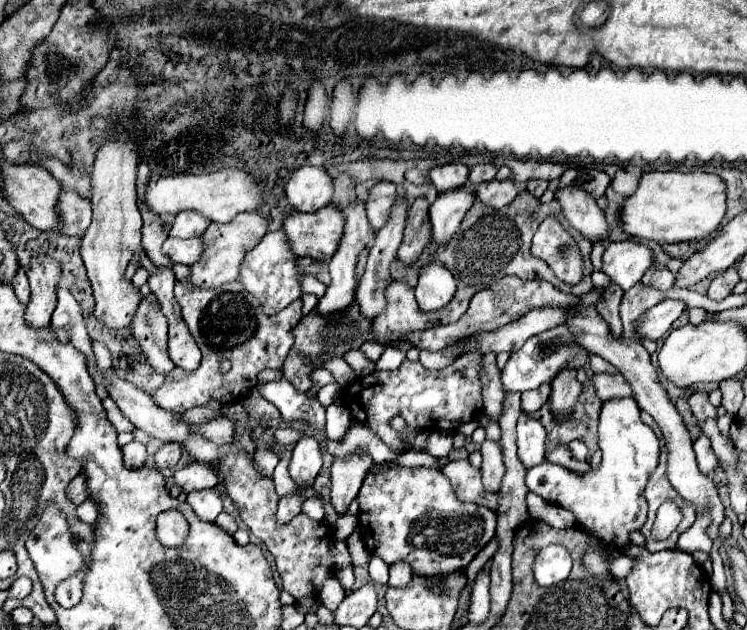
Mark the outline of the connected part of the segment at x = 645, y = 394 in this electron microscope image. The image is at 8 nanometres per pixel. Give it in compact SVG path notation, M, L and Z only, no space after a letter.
M589 309L589 313L577 313L577 317L569 317L569 321L565 321L565 325L569 325L569 331L573 333L573 337L577 337L577 343L587 351L587 353L595 353L601 355L605 361L609 361L611 365L615 365L621 375L629 381L631 389L633 389L633 399L637 401L637 405L647 411L655 423L659 425L663 437L665 437L665 445L669 449L669 461L667 461L667 477L669 483L675 487L675 491L691 505L695 505L695 513L707 513L711 517L711 525L707 527L707 535L711 541L717 541L721 537L719 527L725 519L723 515L723 501L719 497L717 485L711 481L709 475L703 475L699 471L697 459L695 459L695 451L693 451L693 441L691 435L675 407L675 403L671 401L669 393L663 389L663 385L659 383L659 373L651 363L651 357L647 353L647 349L641 345L641 341L629 341L627 337L613 337L609 331L609 325L605 323L605 319L599 317L599 313L595 309Z

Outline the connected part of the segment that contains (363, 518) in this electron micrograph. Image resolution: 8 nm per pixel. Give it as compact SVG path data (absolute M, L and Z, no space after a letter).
M375 465L371 473L365 477L363 487L357 495L359 501L359 533L361 541L365 541L365 549L369 553L381 557L387 565L395 561L407 561L415 573L435 575L435 573L453 573L463 571L473 557L493 539L495 535L495 511L489 507L481 507L475 503L457 501L449 479L437 469L427 467L385 467Z

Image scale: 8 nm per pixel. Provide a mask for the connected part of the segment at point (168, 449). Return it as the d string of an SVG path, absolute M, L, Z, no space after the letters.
M167 443L163 445L157 453L155 453L155 463L157 463L157 469L165 469L165 467L175 467L177 461L181 457L181 445L177 443Z

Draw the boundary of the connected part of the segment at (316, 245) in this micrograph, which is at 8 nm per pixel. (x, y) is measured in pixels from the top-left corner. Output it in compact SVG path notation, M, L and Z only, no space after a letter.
M325 205L317 213L291 211L283 219L283 233L297 257L329 259L343 235L345 219L335 205Z

